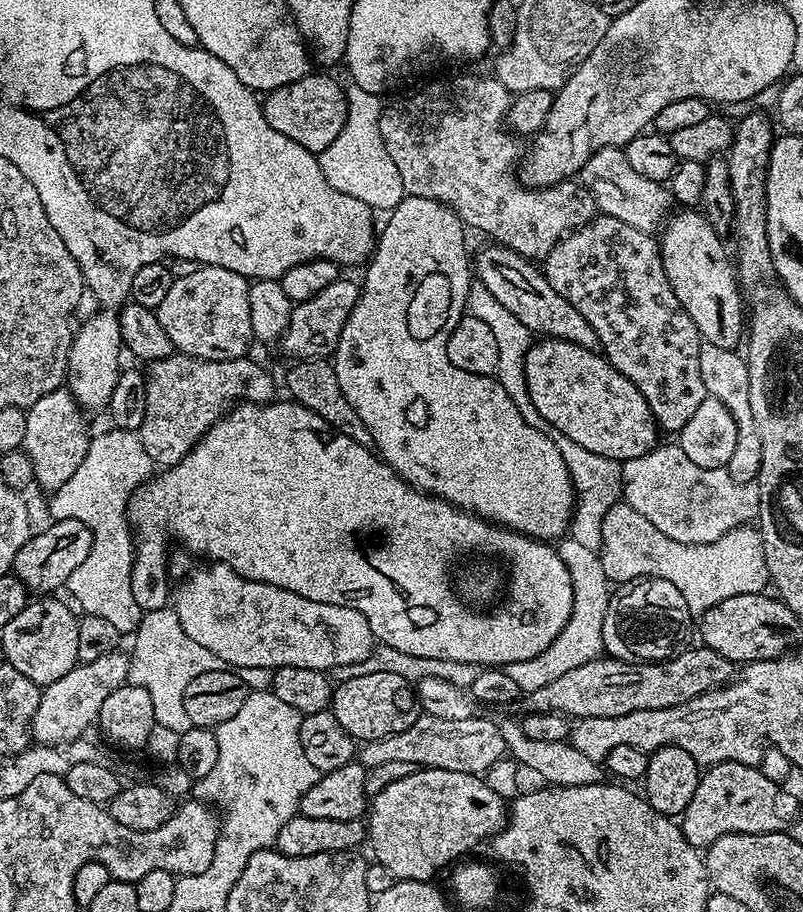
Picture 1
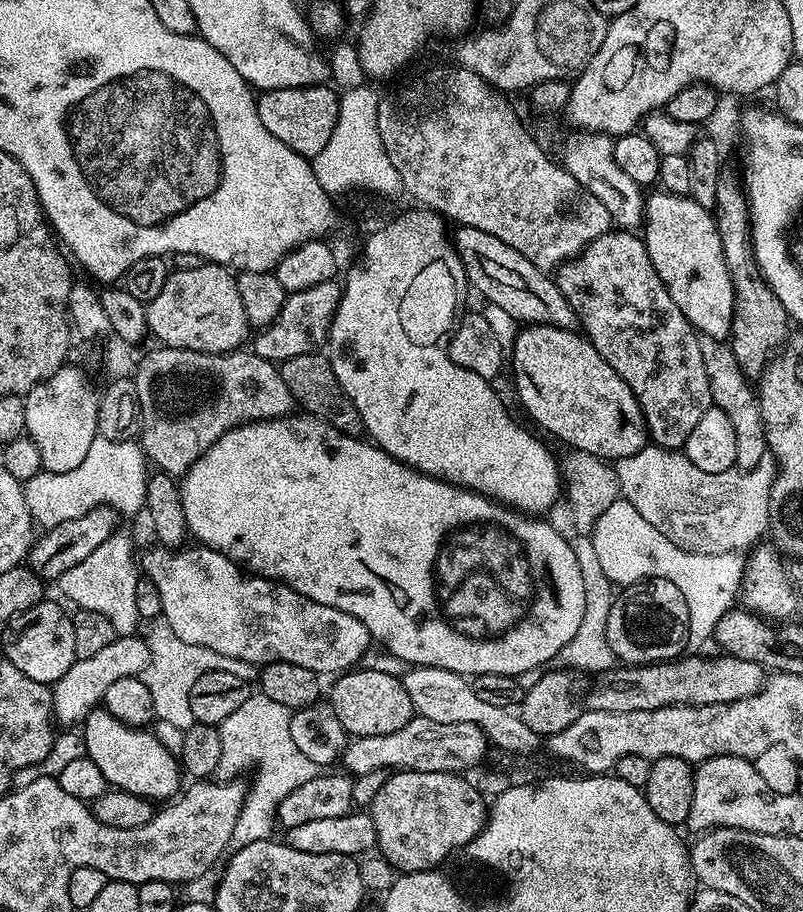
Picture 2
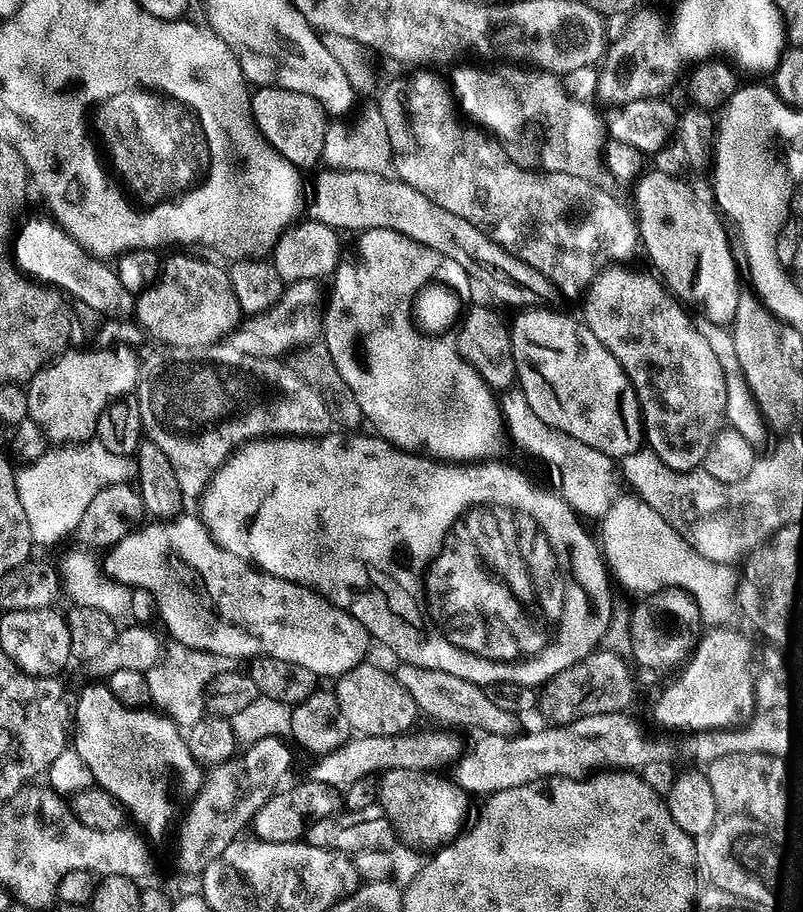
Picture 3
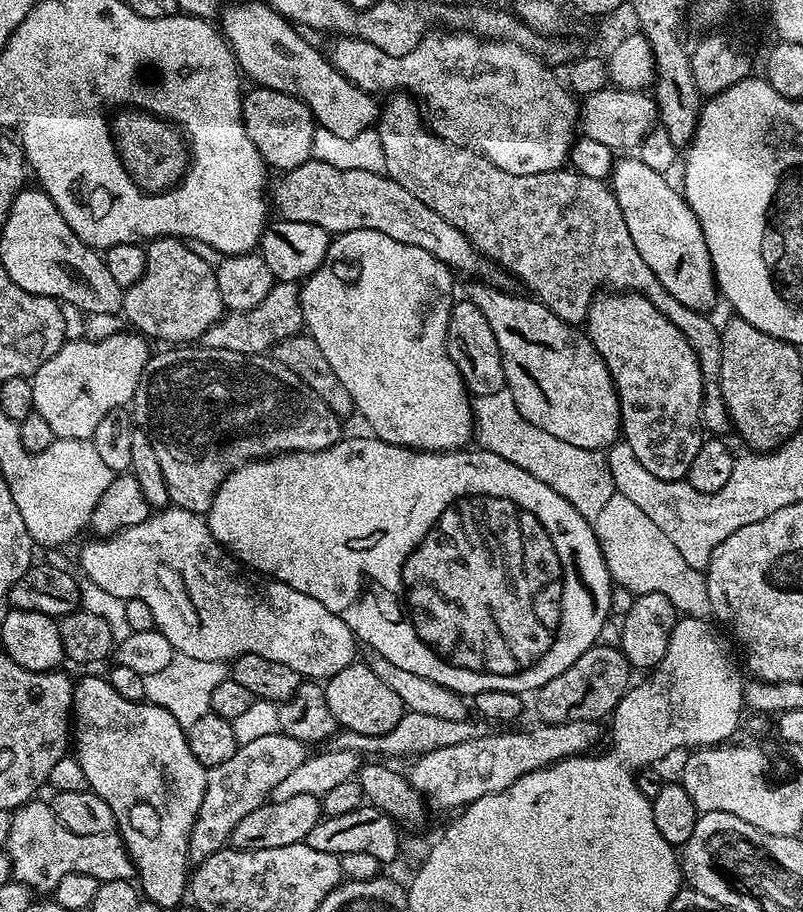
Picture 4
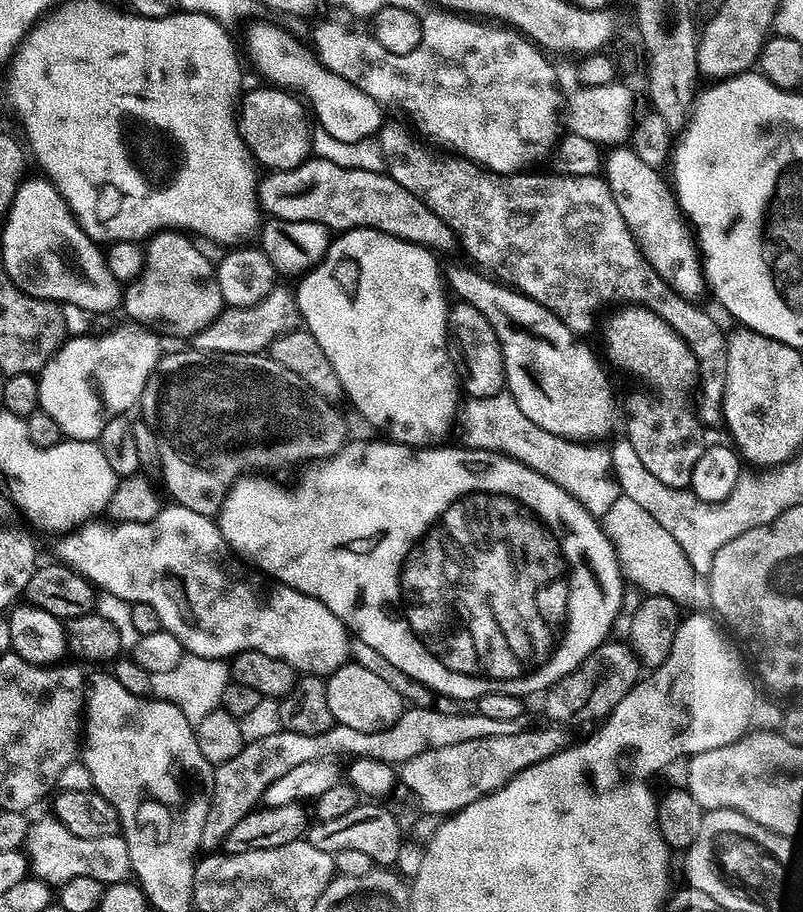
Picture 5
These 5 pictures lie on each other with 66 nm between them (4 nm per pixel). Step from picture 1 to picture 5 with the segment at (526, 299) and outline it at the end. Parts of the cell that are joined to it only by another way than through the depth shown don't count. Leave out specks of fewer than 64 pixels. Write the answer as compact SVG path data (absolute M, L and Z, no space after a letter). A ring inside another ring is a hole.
M309 158L303 164L299 164L297 168L290 170L282 170L281 172L272 170L267 174L259 177L256 185L256 203L265 217L274 220L285 220L286 222L318 222L324 224L329 230L335 230L337 233L348 232L352 228L373 228L379 232L385 232L391 236L397 236L403 240L408 240L412 244L423 244L427 249L448 248L454 244L454 237L452 231L446 226L444 222L436 214L434 214L423 200L419 200L414 194L410 194L410 190L406 190L406 186L398 186L398 182L394 182L394 178L388 175L387 171L375 172L374 170L354 170L346 166L338 166L338 162L330 162L329 160L321 160L319 158Z

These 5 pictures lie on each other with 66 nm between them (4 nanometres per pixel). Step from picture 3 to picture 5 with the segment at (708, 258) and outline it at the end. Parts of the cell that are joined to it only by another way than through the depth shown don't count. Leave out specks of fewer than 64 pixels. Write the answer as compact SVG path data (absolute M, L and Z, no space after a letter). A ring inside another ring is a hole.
M616 146L609 152L612 153L602 160L602 175L610 186L610 194L614 194L614 202L618 202L622 218L626 218L626 226L640 247L640 253L678 295L689 298L705 295L706 285L697 245L670 193L669 185L660 178L661 173L646 166L646 162L642 162L630 146Z

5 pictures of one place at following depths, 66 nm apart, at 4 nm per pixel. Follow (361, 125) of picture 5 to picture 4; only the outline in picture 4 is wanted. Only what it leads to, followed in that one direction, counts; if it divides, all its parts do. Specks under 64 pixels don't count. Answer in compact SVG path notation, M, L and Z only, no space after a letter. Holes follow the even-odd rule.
M238 4L234 8L228 8L224 12L224 28L222 35L236 55L236 63L243 75L248 76L259 87L273 88L279 92L289 92L303 100L311 108L316 117L317 125L330 134L338 134L340 138L354 138L359 132L369 131L378 120L378 104L375 104L373 97L364 92L361 88L349 82L340 73L335 64L327 55L323 56L306 37L300 36L301 29L281 14L273 5L268 4Z

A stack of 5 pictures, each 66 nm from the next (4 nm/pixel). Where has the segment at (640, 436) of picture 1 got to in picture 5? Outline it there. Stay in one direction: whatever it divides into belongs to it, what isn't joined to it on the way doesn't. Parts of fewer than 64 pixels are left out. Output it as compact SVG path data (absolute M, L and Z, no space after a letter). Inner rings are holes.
M445 263L442 275L453 297L456 295L463 303L474 306L474 310L481 312L482 318L494 326L494 334L498 334L504 355L504 383L514 402L518 402L518 410L522 410L522 414L526 414L534 426L542 426L542 430L550 430L550 434L558 434L568 440L596 442L604 438L600 436L606 435L612 428L612 388L607 378L596 369L596 360L584 345L585 341L533 297L501 284L475 267L467 267Z

